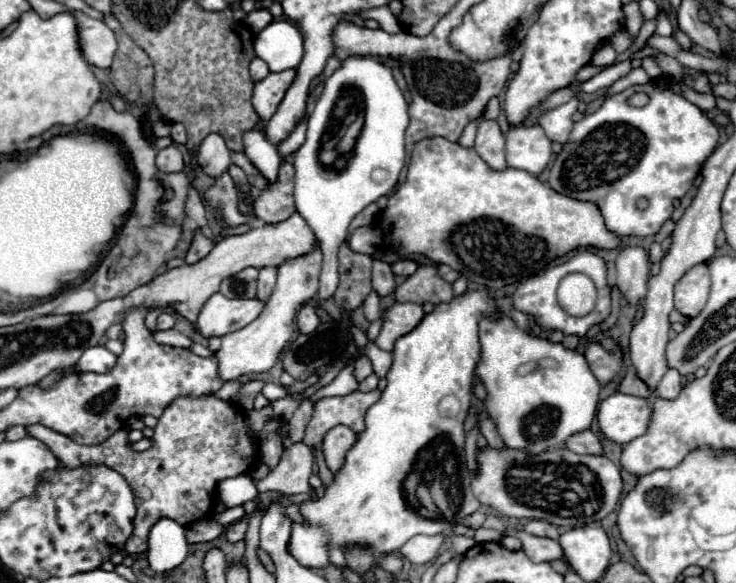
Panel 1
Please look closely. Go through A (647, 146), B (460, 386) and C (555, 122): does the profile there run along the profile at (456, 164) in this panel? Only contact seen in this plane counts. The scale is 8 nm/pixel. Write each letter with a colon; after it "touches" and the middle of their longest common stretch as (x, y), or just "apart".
A: touches (587, 201)
B: touches (483, 287)
C: apart

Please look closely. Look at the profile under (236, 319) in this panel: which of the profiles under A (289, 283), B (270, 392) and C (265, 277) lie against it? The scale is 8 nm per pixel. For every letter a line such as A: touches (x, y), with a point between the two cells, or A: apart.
A: touches (247, 324)
B: apart
C: touches (259, 300)

